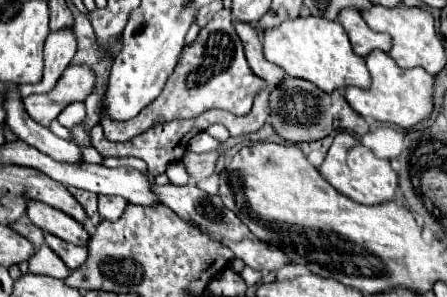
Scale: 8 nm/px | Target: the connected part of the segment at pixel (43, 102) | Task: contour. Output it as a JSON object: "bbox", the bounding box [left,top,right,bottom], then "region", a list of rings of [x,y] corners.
{"bbox":[24,67,94,127],"region":[[[68,67],[56,87],[44,95],[28,95],[24,99],[26,113],[40,125],[48,127],[58,113],[72,101],[84,101],[94,87],[94,73],[88,67]]]}

